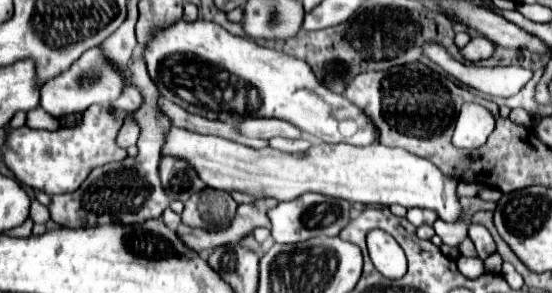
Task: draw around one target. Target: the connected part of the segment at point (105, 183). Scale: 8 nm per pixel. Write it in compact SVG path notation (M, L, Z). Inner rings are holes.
M142 55L132 61L130 65L130 81L140 89L144 95L144 105L140 105L132 115L140 123L140 139L138 139L138 155L126 157L122 163L108 163L102 167L96 167L88 179L80 185L80 189L64 195L54 195L48 211L50 219L62 227L86 227L86 225L98 225L98 223L142 223L150 217L160 217L162 211L170 205L170 199L166 197L160 177L158 177L158 163L162 159L162 145L164 135L168 135L168 127L172 127L172 121L168 115L156 107L156 99L160 99L160 93L156 91L156 85L152 83L146 63Z

